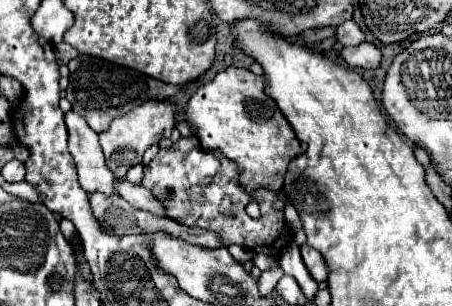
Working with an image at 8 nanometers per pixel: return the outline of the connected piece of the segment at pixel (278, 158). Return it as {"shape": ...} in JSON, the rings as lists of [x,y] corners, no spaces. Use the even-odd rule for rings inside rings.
{"shape":[[[230,67],[220,71],[192,95],[186,117],[196,129],[196,137],[204,149],[220,149],[238,165],[238,181],[242,189],[250,193],[260,187],[278,191],[284,185],[288,163],[306,151],[306,145],[296,139],[276,103],[264,93],[264,77],[258,77],[248,69]]]}

